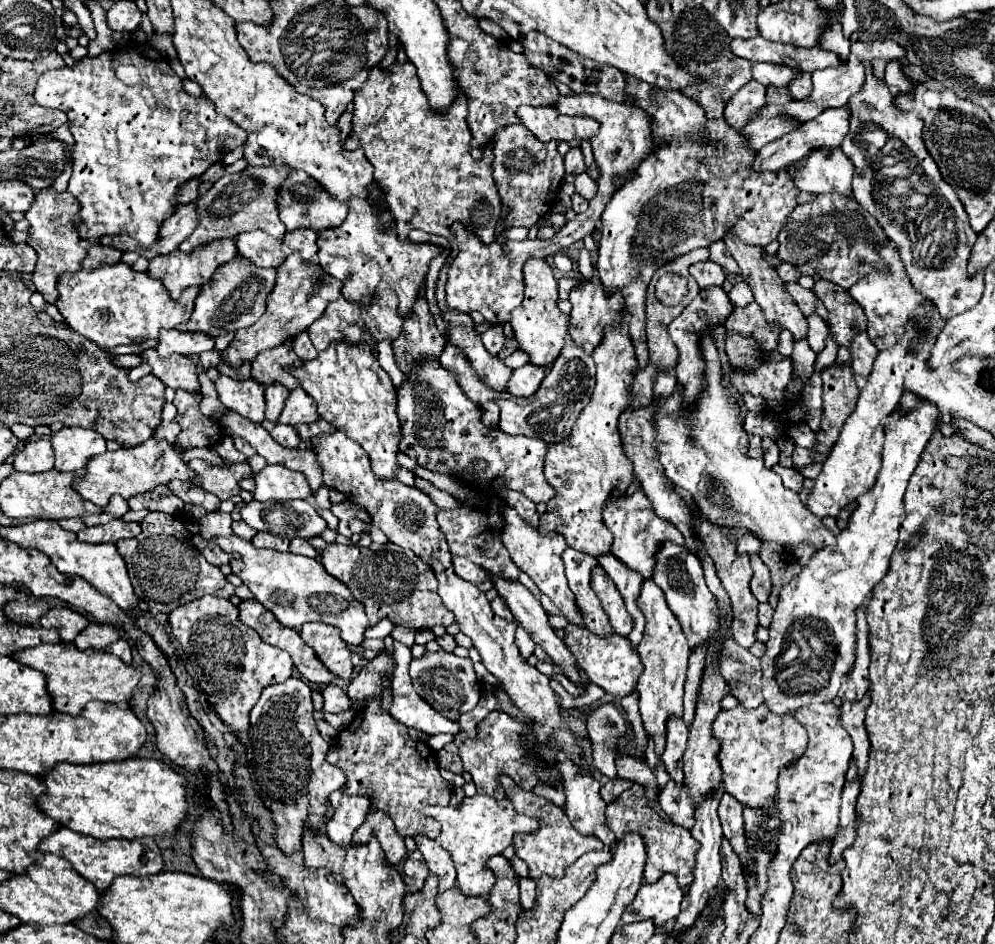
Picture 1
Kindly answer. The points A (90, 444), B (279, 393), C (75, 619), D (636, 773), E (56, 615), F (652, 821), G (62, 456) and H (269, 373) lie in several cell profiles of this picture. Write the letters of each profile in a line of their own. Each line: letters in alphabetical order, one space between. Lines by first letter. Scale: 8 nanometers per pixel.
A G
B
C E
D
F
H

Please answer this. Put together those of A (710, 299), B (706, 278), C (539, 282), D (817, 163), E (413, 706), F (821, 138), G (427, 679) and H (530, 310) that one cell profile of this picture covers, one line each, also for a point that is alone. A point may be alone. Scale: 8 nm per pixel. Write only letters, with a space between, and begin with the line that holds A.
A
B
C H
D
E
F
G

